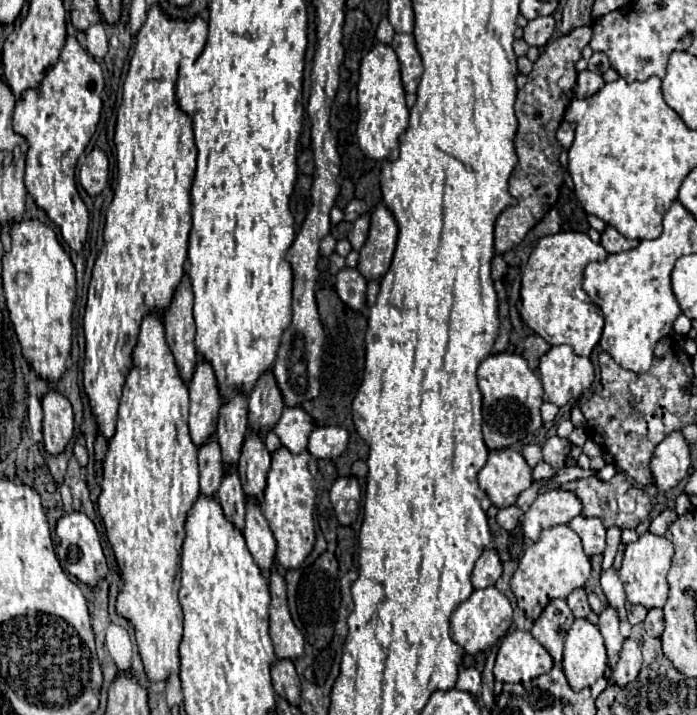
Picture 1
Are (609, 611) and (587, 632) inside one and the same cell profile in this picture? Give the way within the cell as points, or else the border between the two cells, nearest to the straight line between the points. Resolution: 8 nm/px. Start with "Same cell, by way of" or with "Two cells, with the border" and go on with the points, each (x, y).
Two cells, with the border (598, 625), (598, 627), (600, 628), (600, 633), (602, 633), (602, 635), (604, 636), (605, 648), (608, 654), (609, 671)

